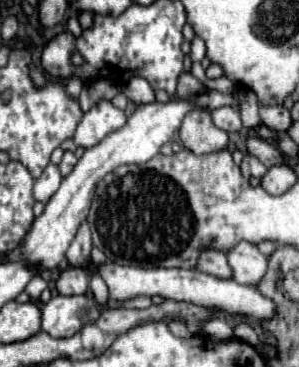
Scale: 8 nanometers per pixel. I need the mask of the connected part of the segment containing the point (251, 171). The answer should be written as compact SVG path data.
M245 155L243 163L241 163L241 173L245 179L249 179L249 177L261 179L267 173L267 167L259 159L255 159L253 155Z

